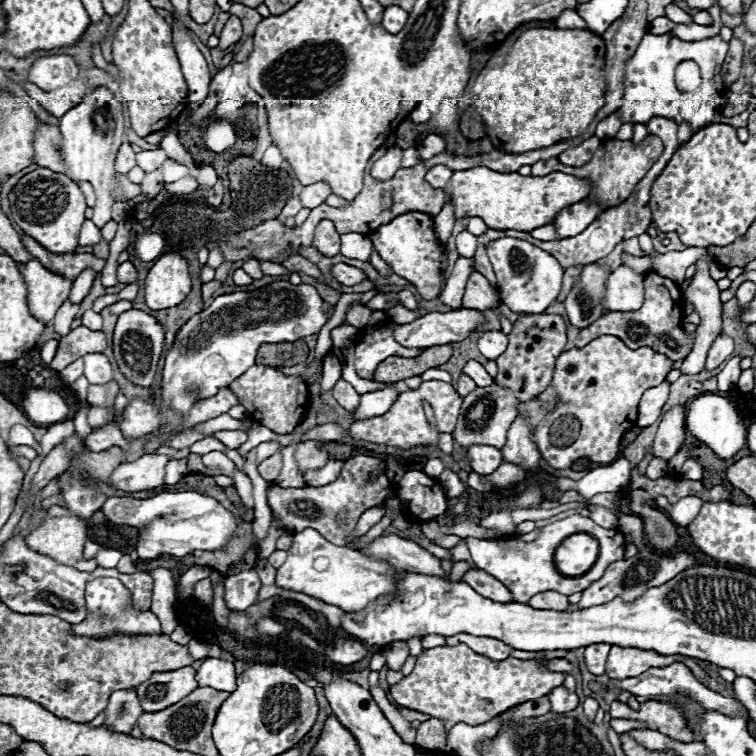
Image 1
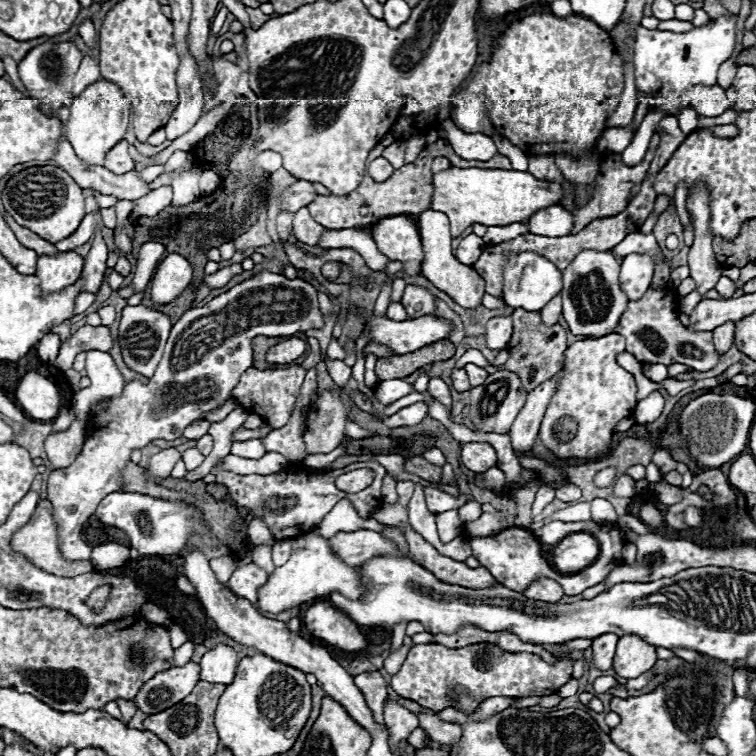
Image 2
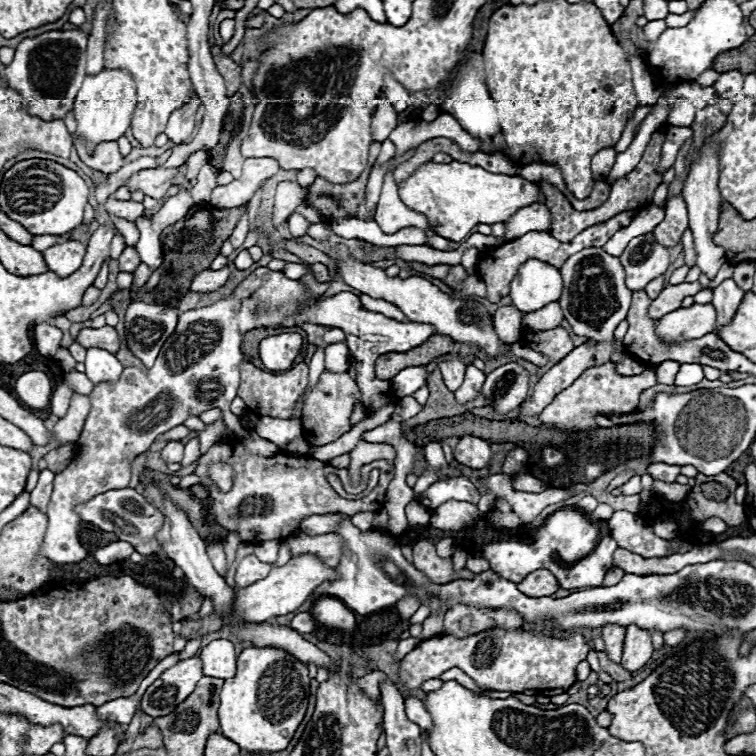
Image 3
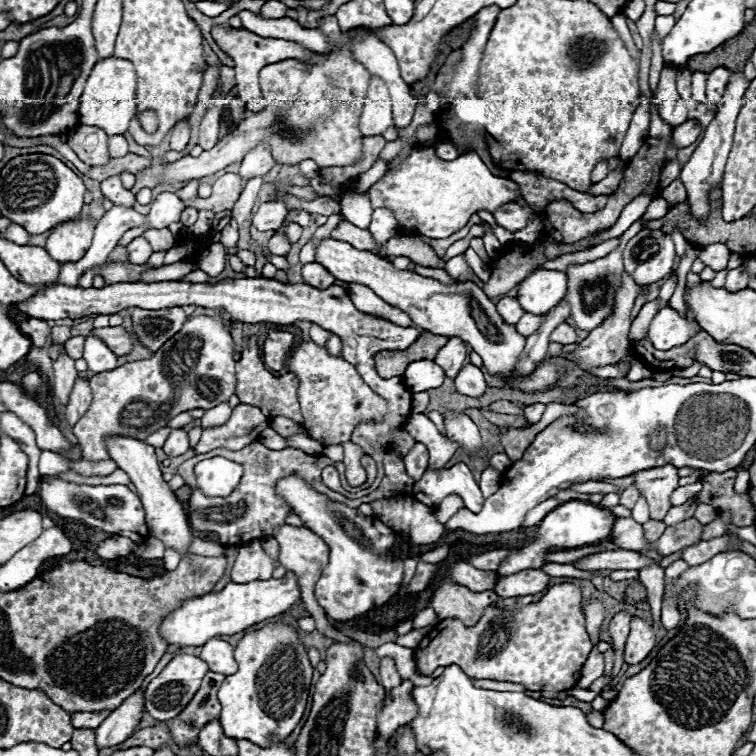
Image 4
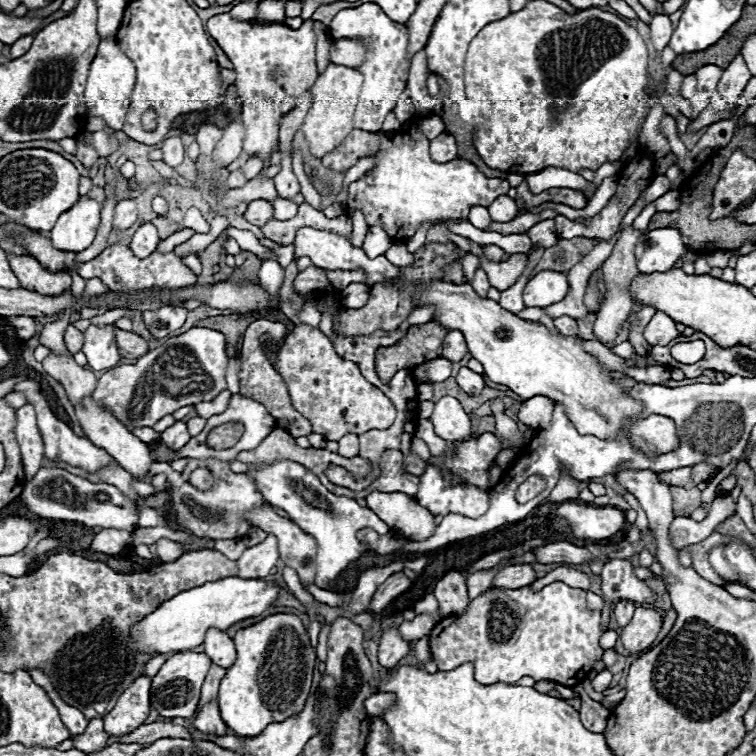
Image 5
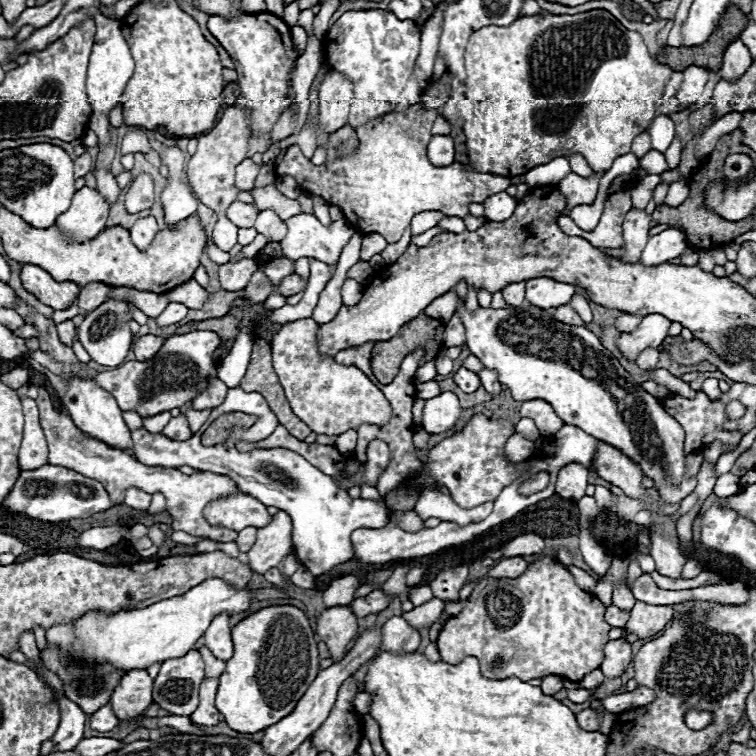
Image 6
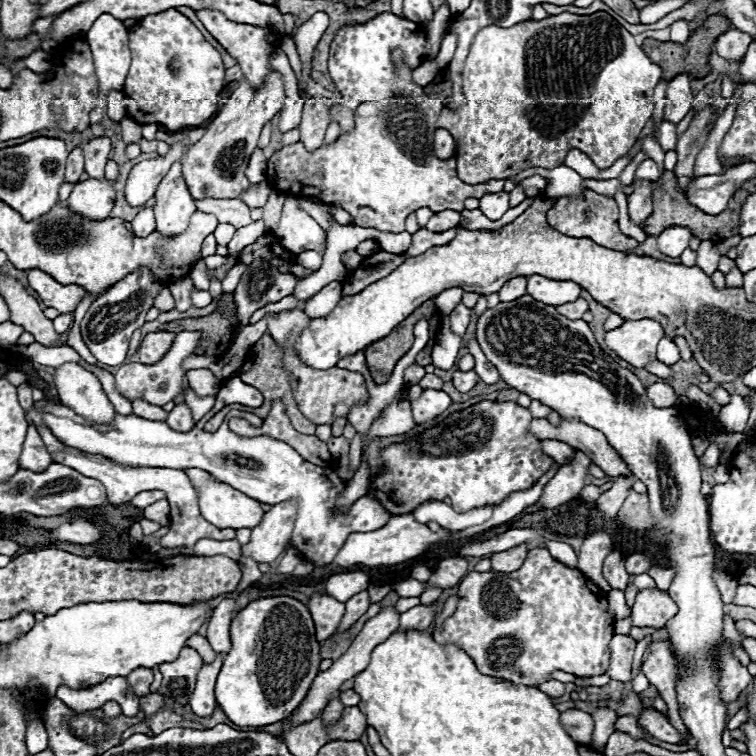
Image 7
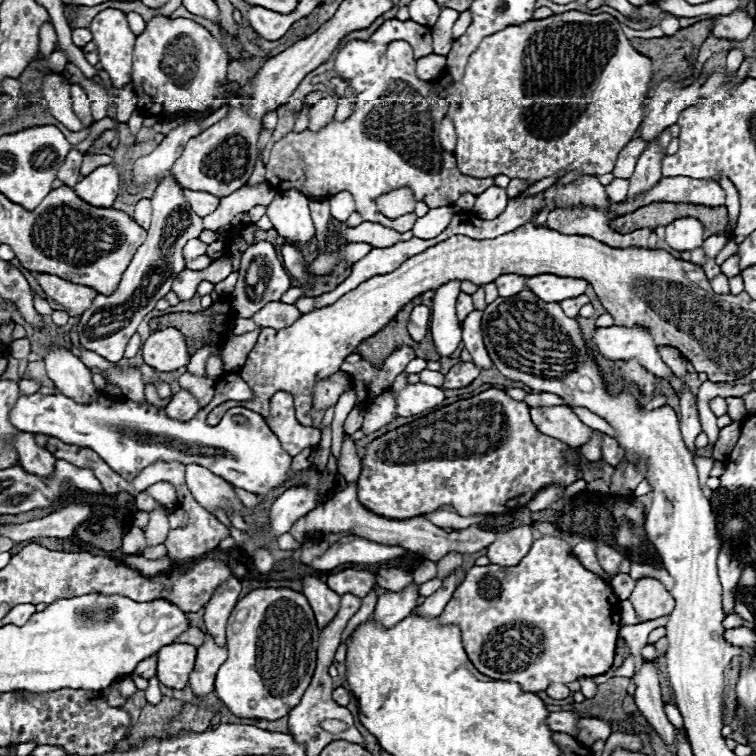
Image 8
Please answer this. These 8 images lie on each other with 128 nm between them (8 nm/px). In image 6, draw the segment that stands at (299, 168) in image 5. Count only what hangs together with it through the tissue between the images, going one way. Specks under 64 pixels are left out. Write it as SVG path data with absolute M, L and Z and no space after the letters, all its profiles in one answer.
M312 196L314 200L314 216L324 224L324 226L330 226L332 224L332 218L328 214L328 204L326 200L320 200L320 196Z

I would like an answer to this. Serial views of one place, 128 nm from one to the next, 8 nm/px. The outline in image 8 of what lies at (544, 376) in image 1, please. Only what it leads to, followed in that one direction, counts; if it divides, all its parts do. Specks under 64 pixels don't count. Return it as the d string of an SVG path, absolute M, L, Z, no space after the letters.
M582 294L582 296L576 296L576 298L562 300L562 302L560 302L560 306L562 306L562 310L564 310L564 314L566 314L566 316L574 318L574 316L578 316L578 310L580 310L584 304L588 304L588 302L590 302L590 300L588 300L588 296L586 296L586 294Z

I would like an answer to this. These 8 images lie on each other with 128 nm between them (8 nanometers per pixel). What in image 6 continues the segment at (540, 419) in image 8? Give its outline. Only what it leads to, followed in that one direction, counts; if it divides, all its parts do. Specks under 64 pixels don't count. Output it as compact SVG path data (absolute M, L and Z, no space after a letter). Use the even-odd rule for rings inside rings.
M512 434L506 442L506 456L510 462L522 462L534 452L534 440L524 438L522 434ZM604 442L596 444L592 468L598 472L598 476L608 480L610 484L622 488L626 496L630 498L644 496L644 488L642 488L644 474L640 466L636 466L632 460L628 460L628 456L624 456L620 450L612 448L610 444Z

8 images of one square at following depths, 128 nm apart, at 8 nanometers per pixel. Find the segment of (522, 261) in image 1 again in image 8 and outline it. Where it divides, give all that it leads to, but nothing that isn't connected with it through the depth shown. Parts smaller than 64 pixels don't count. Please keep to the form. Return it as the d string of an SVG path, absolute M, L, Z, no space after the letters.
M538 274L528 278L526 286L544 302L562 302L566 298L576 298L584 294L588 282L580 278L564 278L556 274Z

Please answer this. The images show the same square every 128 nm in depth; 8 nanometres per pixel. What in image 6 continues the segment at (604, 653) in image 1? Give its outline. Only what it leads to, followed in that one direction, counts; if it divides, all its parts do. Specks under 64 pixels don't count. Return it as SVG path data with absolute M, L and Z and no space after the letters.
M616 584L614 592L612 592L612 604L616 604L622 610L630 610L636 604L636 598L632 596L632 592L626 584Z

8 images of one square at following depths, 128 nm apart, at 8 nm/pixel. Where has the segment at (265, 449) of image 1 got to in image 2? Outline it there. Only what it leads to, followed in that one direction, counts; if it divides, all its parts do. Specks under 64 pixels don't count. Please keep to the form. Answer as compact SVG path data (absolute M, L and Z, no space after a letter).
M314 366L308 370L308 374L304 378L296 408L292 412L292 420L284 428L278 428L276 432L272 432L264 438L264 446L268 452L278 452L288 460L304 460L308 456L306 448L304 448L300 426L302 426L302 420L310 406L310 394L316 388L318 388L318 368Z

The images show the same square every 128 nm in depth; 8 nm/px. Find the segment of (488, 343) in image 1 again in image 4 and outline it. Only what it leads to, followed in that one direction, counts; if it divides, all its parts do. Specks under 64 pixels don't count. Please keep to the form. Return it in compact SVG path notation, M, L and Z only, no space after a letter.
M508 294L498 300L498 312L502 314L502 318L508 324L516 324L520 320L520 316L524 314L524 310L518 304L518 300L514 296L508 296Z

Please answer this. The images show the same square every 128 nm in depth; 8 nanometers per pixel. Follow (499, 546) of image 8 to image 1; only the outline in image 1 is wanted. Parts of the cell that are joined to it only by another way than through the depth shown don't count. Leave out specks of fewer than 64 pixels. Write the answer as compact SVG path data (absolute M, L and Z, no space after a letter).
M540 592L540 594L532 596L532 600L528 604L532 608L540 608L540 610L566 610L568 596L564 596L560 592Z

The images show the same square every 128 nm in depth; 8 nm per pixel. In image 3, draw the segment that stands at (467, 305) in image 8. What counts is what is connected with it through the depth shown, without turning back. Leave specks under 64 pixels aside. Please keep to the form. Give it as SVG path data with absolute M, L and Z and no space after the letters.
M452 352L450 356L452 356L452 360L440 362L440 364L438 364L438 368L440 368L442 376L444 376L444 384L454 392L456 388L460 388L460 384L462 384L462 380L464 380L466 364L464 364L464 362L460 362L458 352Z

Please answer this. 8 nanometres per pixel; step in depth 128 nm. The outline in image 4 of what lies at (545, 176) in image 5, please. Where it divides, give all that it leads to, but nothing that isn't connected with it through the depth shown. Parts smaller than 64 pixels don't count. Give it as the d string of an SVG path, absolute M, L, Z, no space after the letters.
M620 166L620 168L614 170L614 172L610 172L604 180L600 180L600 182L596 182L596 184L590 184L586 192L588 192L588 194L594 194L594 196L612 194L612 192L618 188L620 180L622 180L622 172L624 172L624 166Z

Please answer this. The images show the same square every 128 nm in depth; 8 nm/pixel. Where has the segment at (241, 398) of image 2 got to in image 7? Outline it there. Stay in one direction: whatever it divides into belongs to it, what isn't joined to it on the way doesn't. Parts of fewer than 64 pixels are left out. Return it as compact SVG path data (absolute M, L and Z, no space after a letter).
M266 332L252 348L250 348L250 352L248 352L248 356L246 356L246 362L244 362L244 366L240 368L240 374L238 374L240 378L242 378L242 382L246 382L246 384L250 384L250 386L254 386L254 388L258 388L262 394L264 394L264 404L260 406L260 408L231 408L231 405L228 405L218 414L214 414L208 422L205 424L205 431L207 432L215 432L220 424L224 422L224 416L228 414L231 410L236 409L240 411L250 412L252 414L256 414L256 416L260 416L260 418L266 418L266 414L268 414L268 410L270 410L270 406L272 406L272 402L274 400L282 400L284 404L286 404L286 410L288 410L288 416L290 416L290 420L292 420L292 426L298 430L298 432L302 432L302 434L314 434L314 430L316 430L316 424L312 424L300 410L298 410L298 406L296 406L296 400L294 400L294 392L292 392L292 386L290 386L290 378L288 378L288 374L284 372L284 368L282 368L282 350L278 348L278 344L276 344L276 340L272 340L272 336Z

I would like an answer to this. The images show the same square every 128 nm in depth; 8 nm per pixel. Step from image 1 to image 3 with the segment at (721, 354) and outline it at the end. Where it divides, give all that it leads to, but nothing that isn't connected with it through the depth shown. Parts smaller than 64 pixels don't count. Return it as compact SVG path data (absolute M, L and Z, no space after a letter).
M726 278L718 288L714 288L712 304L718 312L718 326L716 326L718 330L730 322L742 298L744 298L744 290L738 288L738 284L732 278Z

